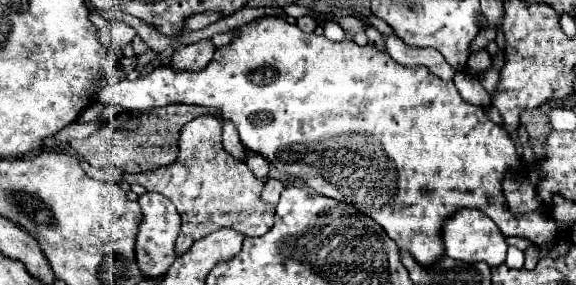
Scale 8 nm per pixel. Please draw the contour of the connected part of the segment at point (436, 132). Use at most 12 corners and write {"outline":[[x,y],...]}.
{"outline":[[265,16],[203,70],[105,86],[219,108],[243,146],[423,268],[515,142],[455,82]]}

